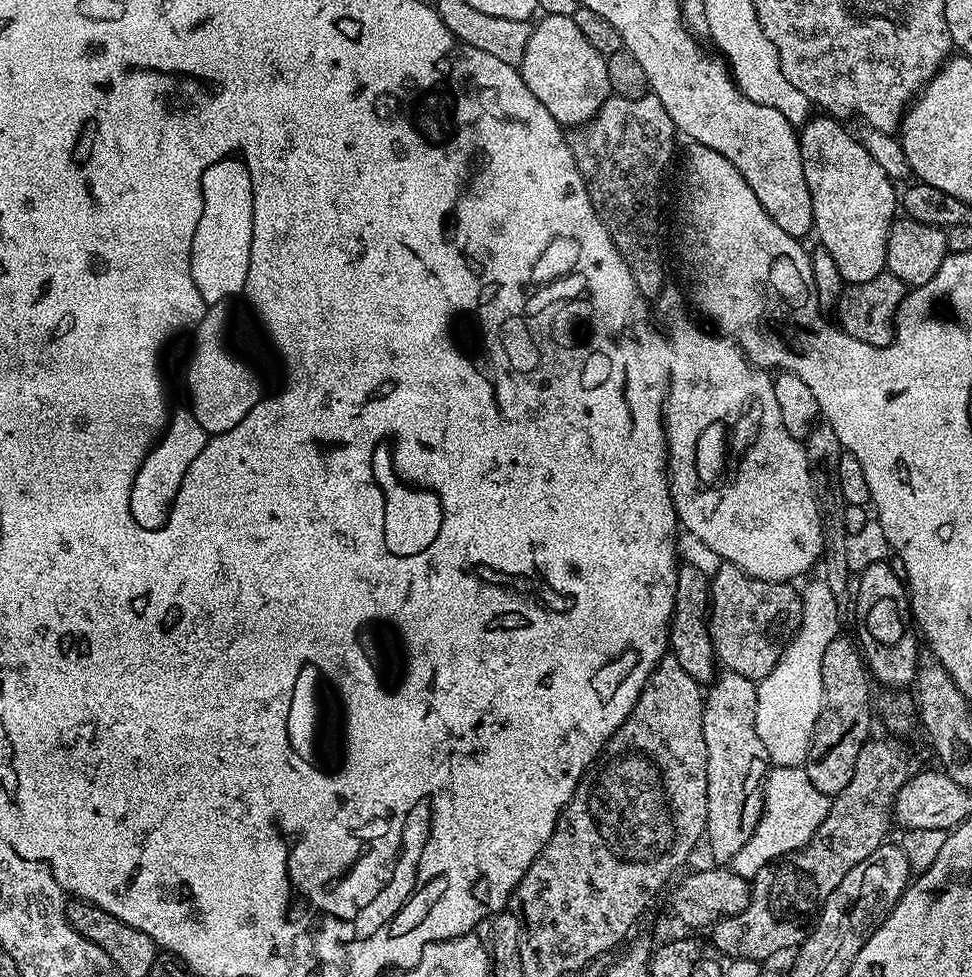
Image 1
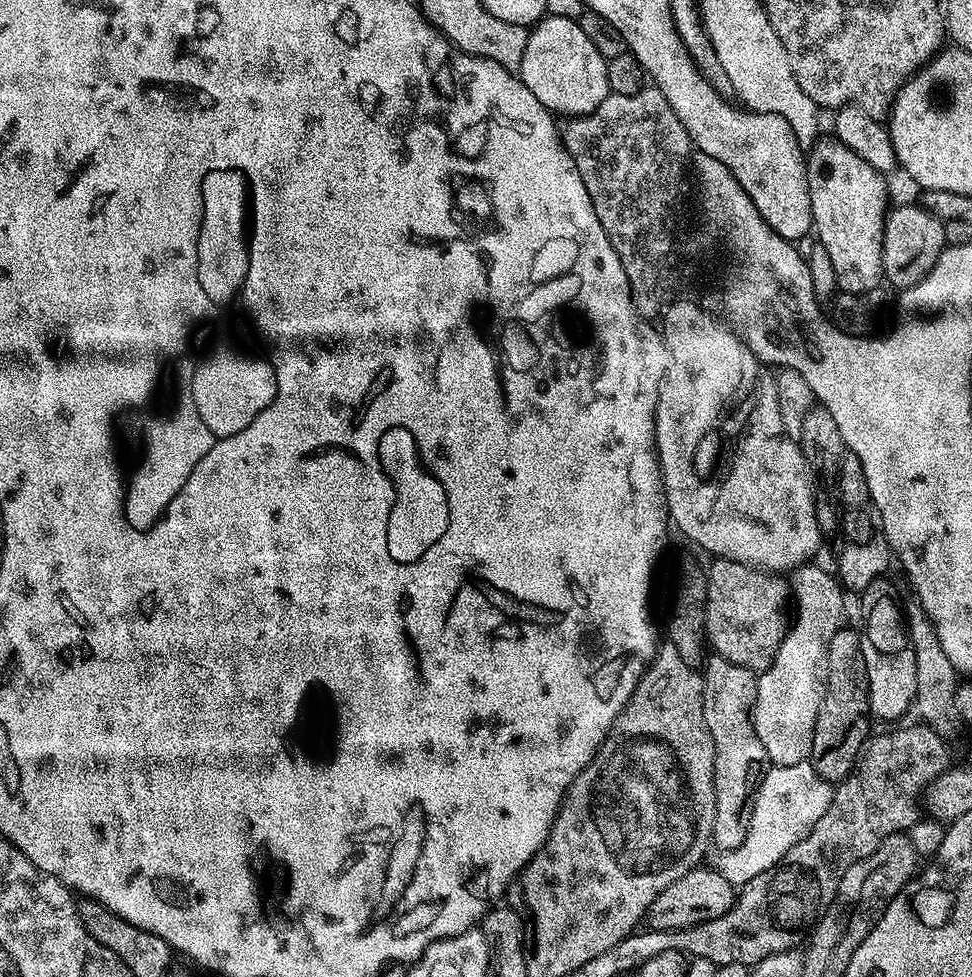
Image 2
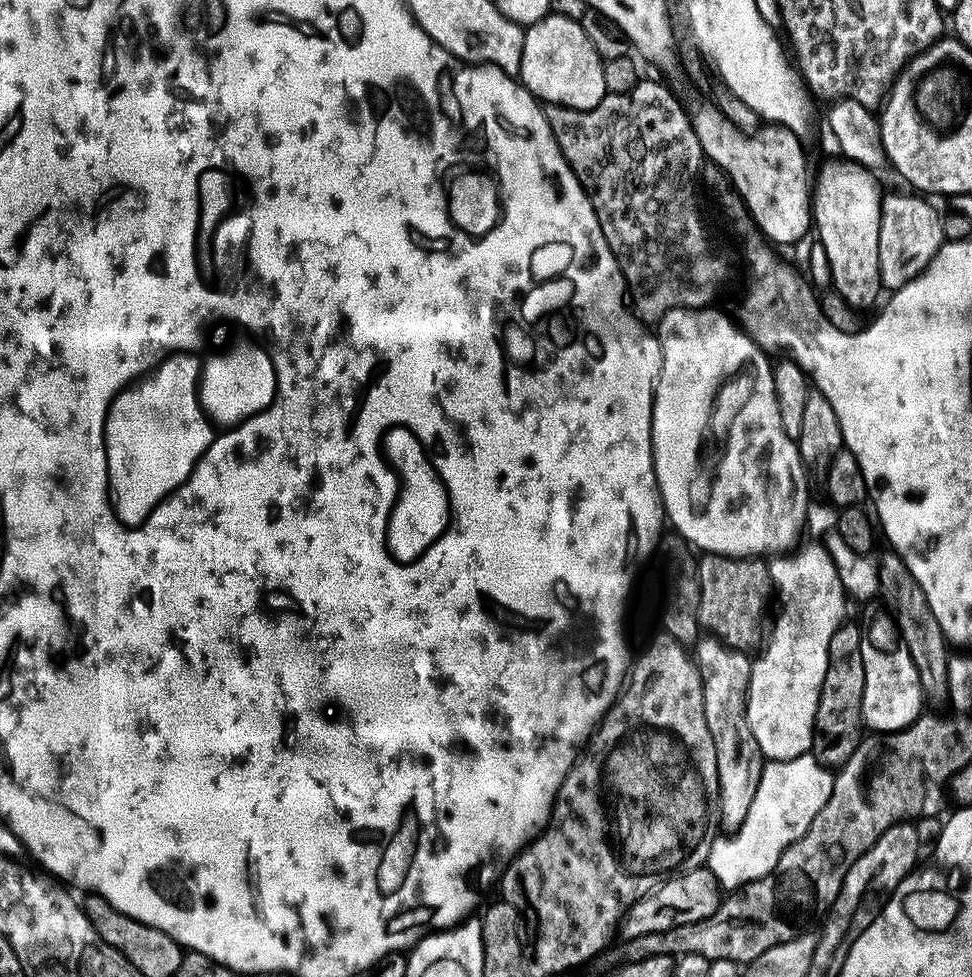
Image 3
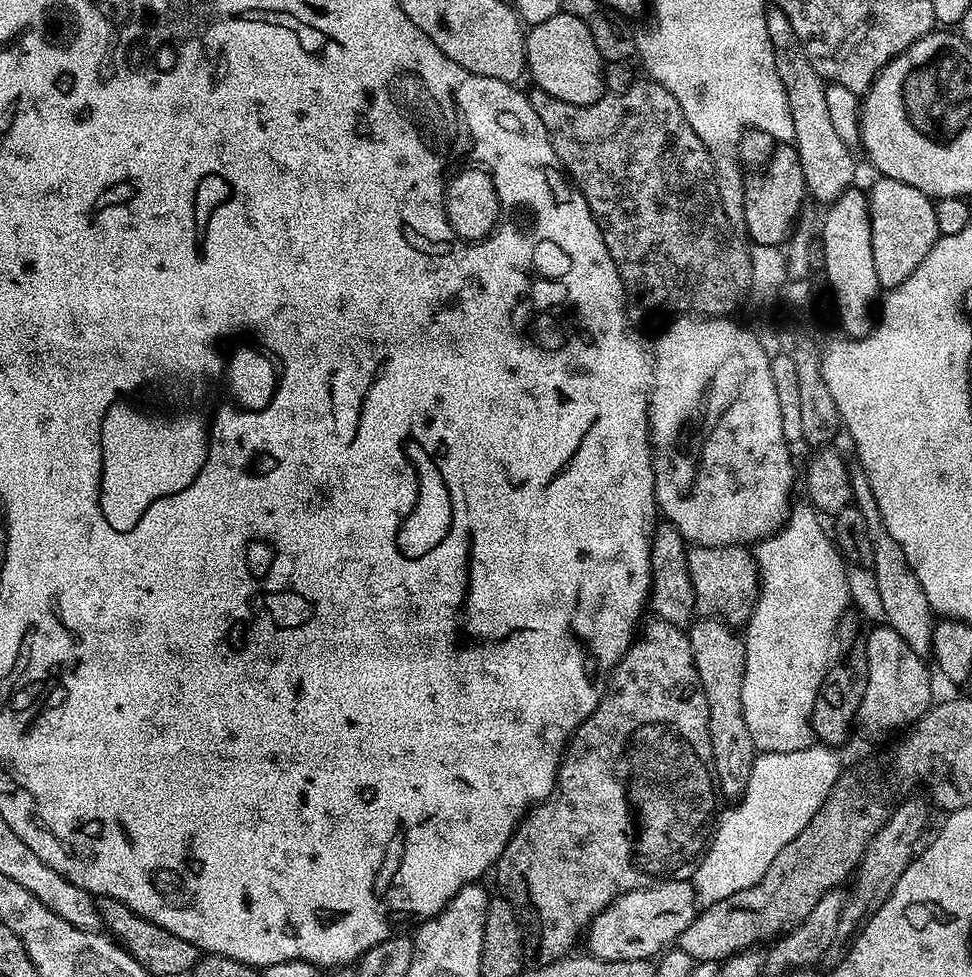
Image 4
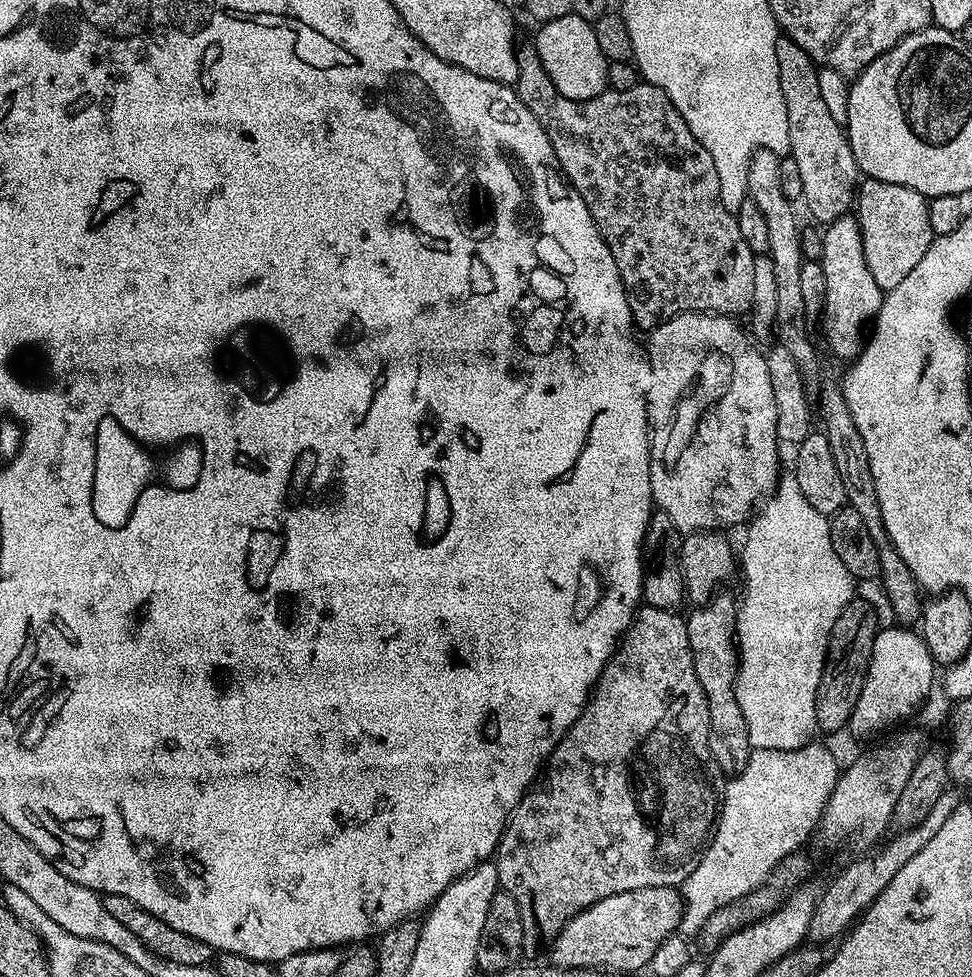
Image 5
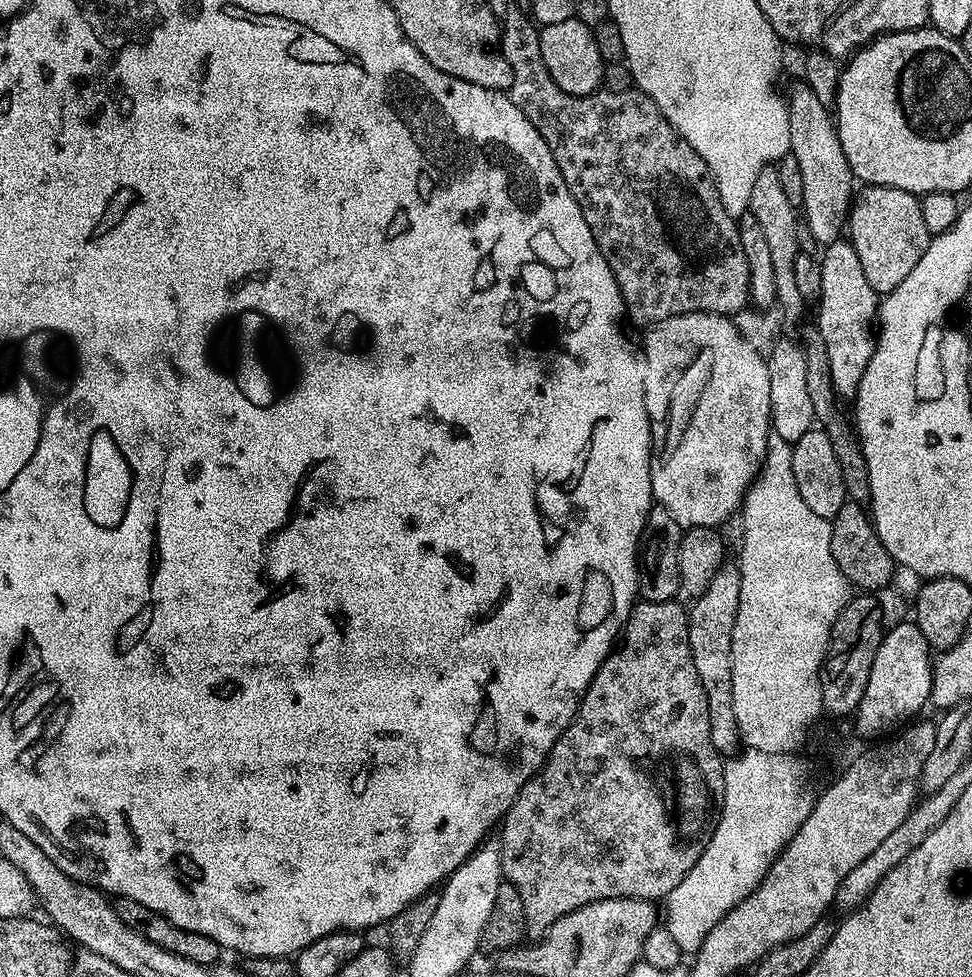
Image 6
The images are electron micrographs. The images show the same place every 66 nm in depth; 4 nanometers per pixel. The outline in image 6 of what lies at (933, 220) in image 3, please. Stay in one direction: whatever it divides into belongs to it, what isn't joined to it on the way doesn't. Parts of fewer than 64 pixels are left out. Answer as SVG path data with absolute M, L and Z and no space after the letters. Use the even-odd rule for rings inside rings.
M881 184L861 187L851 202L846 223L847 239L862 262L862 270L877 294L893 292L918 266L918 258L926 254L930 239L922 219L920 196L915 192L898 190Z

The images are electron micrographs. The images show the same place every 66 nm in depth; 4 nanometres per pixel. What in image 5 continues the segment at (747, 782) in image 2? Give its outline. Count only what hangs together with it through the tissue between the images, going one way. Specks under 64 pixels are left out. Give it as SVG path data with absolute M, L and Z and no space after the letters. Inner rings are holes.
M721 594L713 595L712 599L707 604L701 604L692 613L687 613L686 623L688 626L688 637L690 638L690 650L694 658L694 670L698 674L698 682L702 682L702 690L706 694L706 706L710 710L710 734L708 735L708 745L716 759L717 769L722 773L725 772L725 777L731 778L737 775L742 770L746 770L746 762L750 758L750 754L754 751L750 742L750 730L746 730L746 718L742 718L742 706L738 706L738 694L736 693L736 671L740 668L740 658L738 655L738 645L736 643L736 613L738 611L737 597L720 596Z

